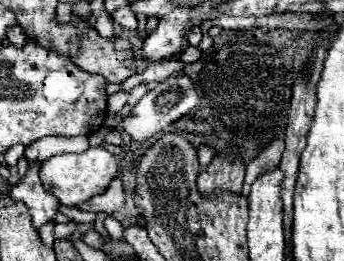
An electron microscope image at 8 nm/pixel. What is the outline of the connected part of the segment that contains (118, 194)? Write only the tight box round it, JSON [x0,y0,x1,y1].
[77,177,125,215]

